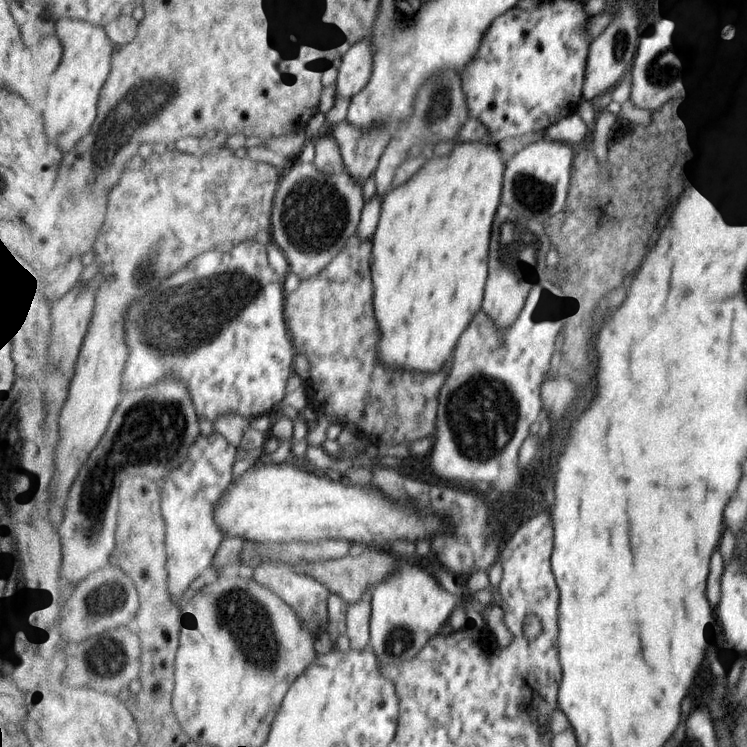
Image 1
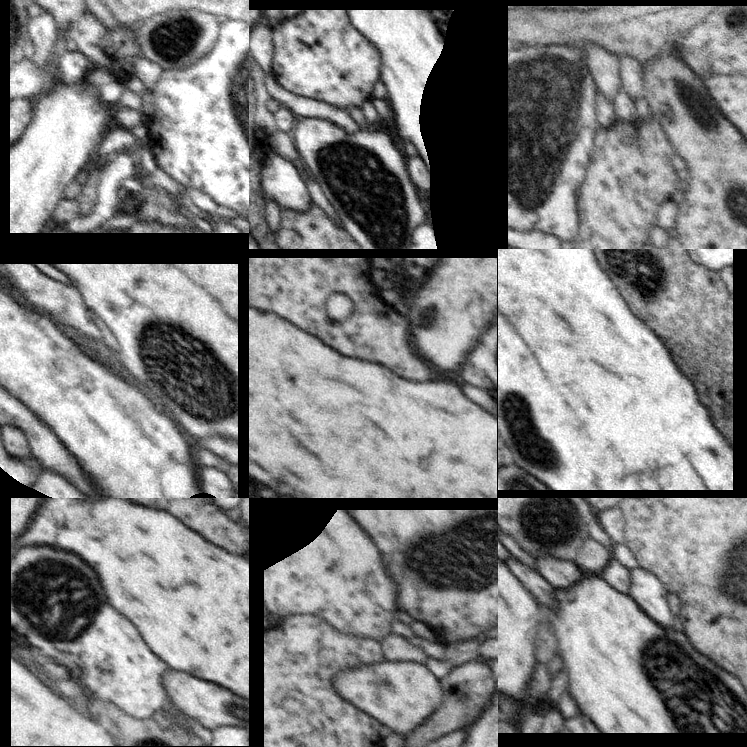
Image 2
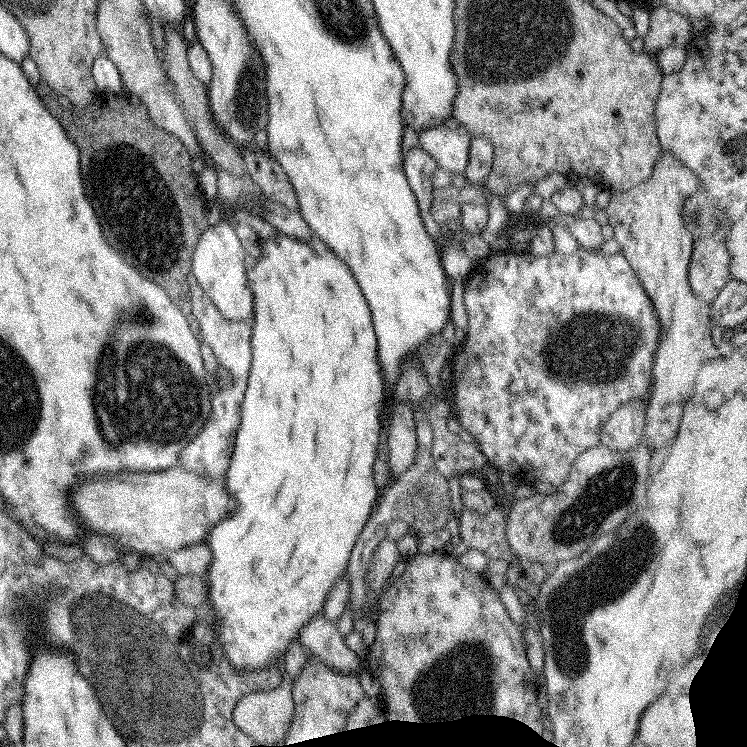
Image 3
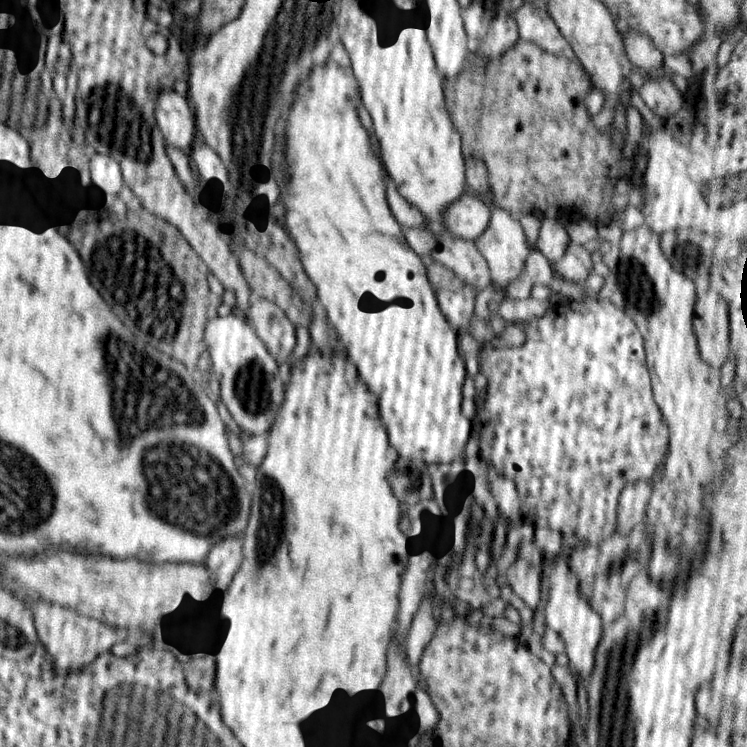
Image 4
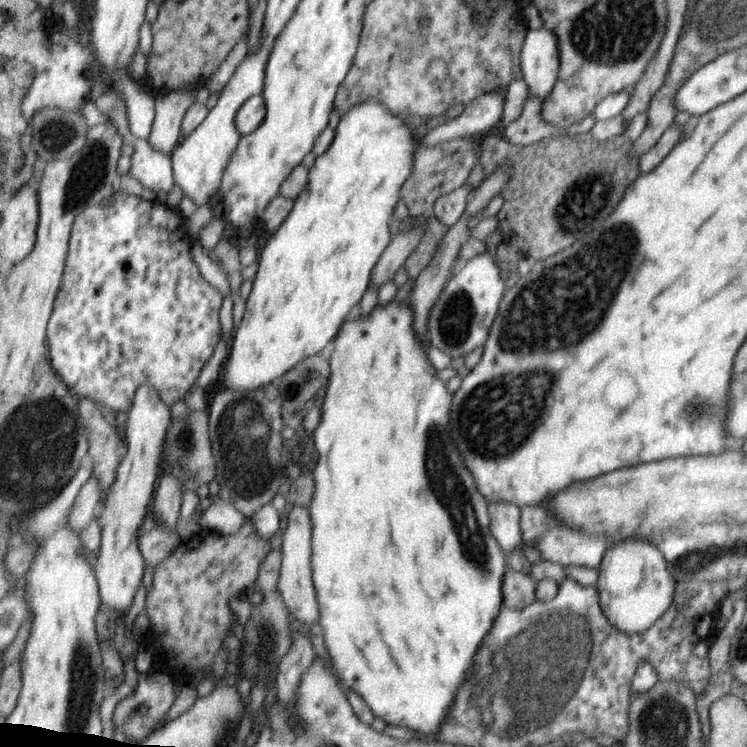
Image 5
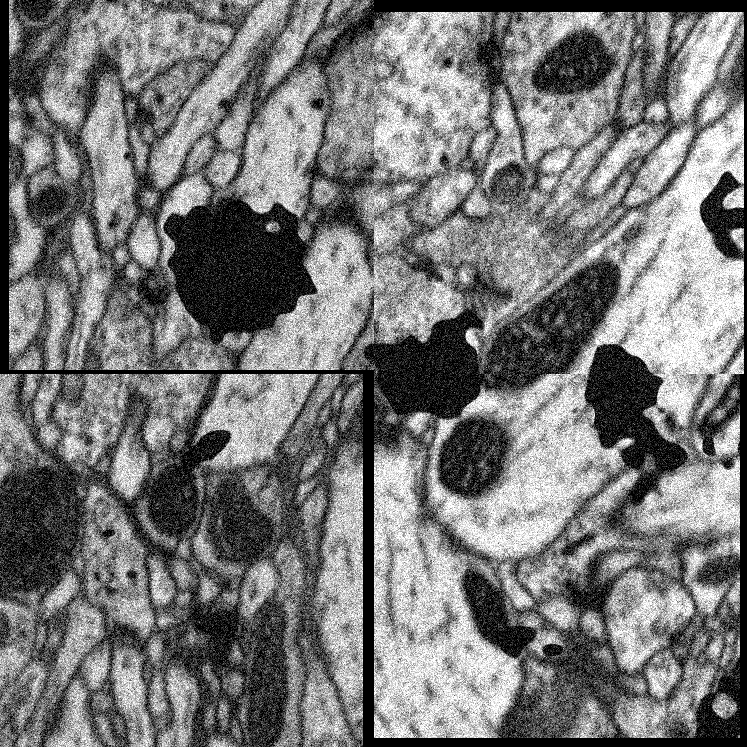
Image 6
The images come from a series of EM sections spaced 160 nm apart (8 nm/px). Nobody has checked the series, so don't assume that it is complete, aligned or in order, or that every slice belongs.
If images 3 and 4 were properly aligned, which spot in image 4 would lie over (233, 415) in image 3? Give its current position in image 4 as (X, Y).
(256, 497)

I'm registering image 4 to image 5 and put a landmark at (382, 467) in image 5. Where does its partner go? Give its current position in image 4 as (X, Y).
(323, 561)

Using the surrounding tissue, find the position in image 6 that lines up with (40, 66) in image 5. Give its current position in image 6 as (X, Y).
(19, 140)

